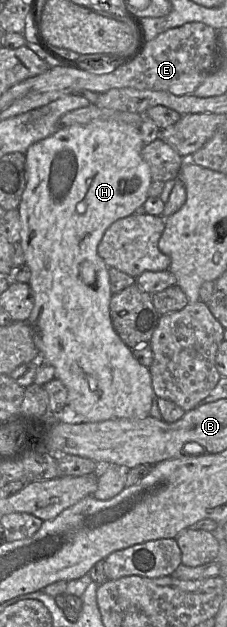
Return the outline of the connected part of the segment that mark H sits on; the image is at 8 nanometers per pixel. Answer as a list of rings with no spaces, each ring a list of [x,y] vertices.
[[[93,120],[87,124],[64,126],[51,136],[32,144],[26,151],[26,187],[18,207],[21,221],[21,240],[26,265],[31,270],[29,285],[34,295],[34,308],[27,323],[33,331],[33,339],[40,351],[40,363],[47,363],[55,368],[55,378],[62,381],[68,390],[67,411],[64,417],[72,417],[72,423],[99,422],[110,419],[144,419],[150,416],[153,399],[156,397],[152,377],[148,367],[140,364],[129,348],[115,331],[110,316],[112,292],[109,281],[109,267],[99,256],[97,250],[105,231],[118,219],[140,212],[148,196],[152,183],[149,164],[142,157],[144,142],[139,128],[116,120]]]

